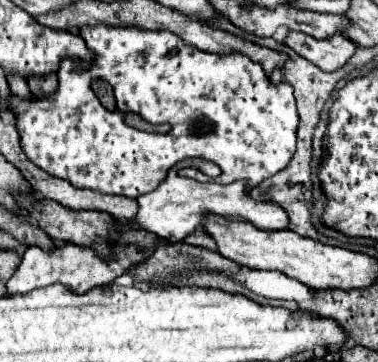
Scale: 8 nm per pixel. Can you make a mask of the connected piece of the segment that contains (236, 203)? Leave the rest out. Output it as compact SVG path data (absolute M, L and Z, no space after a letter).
M200 158L185 159L176 164L168 173L168 179L162 181L162 185L156 191L144 193L138 197L138 215L136 215L136 223L132 227L136 229L146 229L150 233L156 233L162 239L168 241L182 241L184 237L188 237L190 233L194 233L198 227L202 227L202 223L208 219L208 215L220 215L220 217L240 217L246 219L250 223L254 223L258 229L270 231L270 229L290 229L290 219L288 213L282 205L274 203L274 201L258 201L250 195L250 191L246 189L244 181L236 181L230 185L220 185L220 183L198 183L194 179L186 179L178 175L179 169L193 166L211 179L220 174L219 167Z

